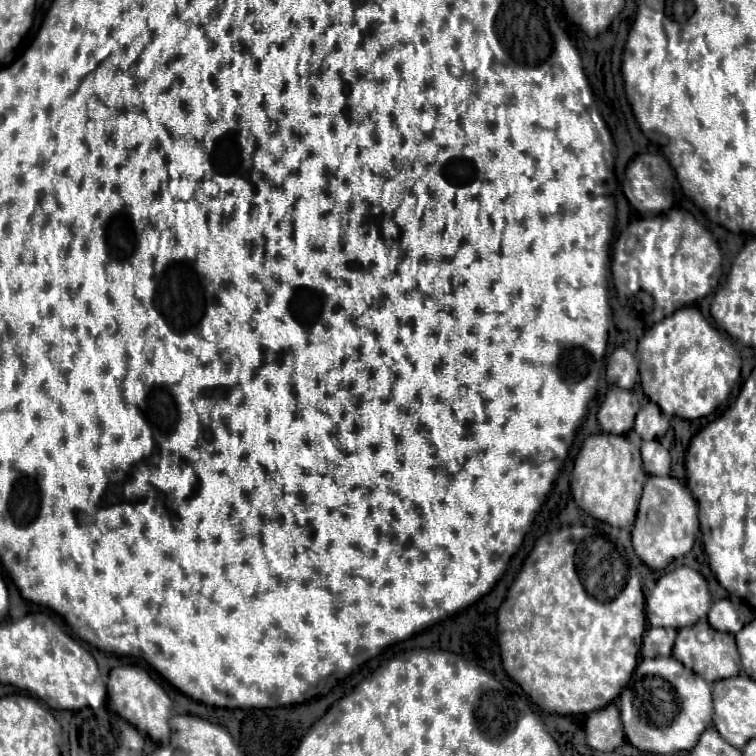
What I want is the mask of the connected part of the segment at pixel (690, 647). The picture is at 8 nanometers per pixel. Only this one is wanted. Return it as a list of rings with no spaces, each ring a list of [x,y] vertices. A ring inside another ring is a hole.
[[[700,621],[700,625],[694,625],[688,629],[680,629],[672,655],[684,667],[702,675],[708,683],[714,683],[714,681],[726,679],[726,677],[734,677],[740,673],[740,657],[738,657],[738,649],[734,643],[734,635],[716,631],[706,621]]]

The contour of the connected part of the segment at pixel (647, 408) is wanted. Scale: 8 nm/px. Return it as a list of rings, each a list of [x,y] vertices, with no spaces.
[[[648,403],[648,405],[644,405],[640,411],[638,411],[638,415],[635,417],[634,425],[632,430],[636,431],[641,439],[641,445],[644,441],[651,441],[654,439],[660,439],[662,435],[665,435],[670,425],[670,419],[665,416],[665,414],[661,411],[660,407],[656,405],[656,403]]]

